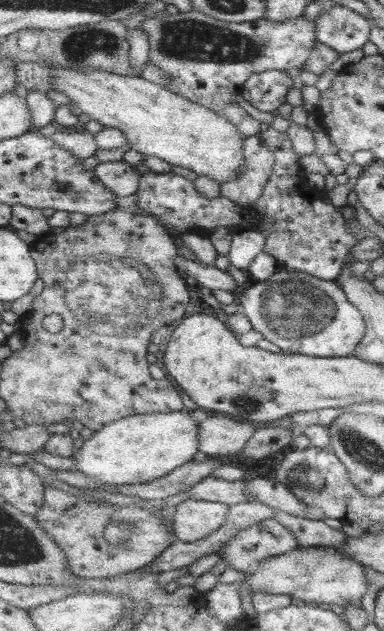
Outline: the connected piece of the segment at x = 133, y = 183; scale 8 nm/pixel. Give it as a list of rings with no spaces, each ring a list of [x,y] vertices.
[[[124,160],[99,163],[95,170],[101,181],[104,181],[113,193],[121,197],[136,195],[140,190],[141,180],[144,176],[137,167]]]

